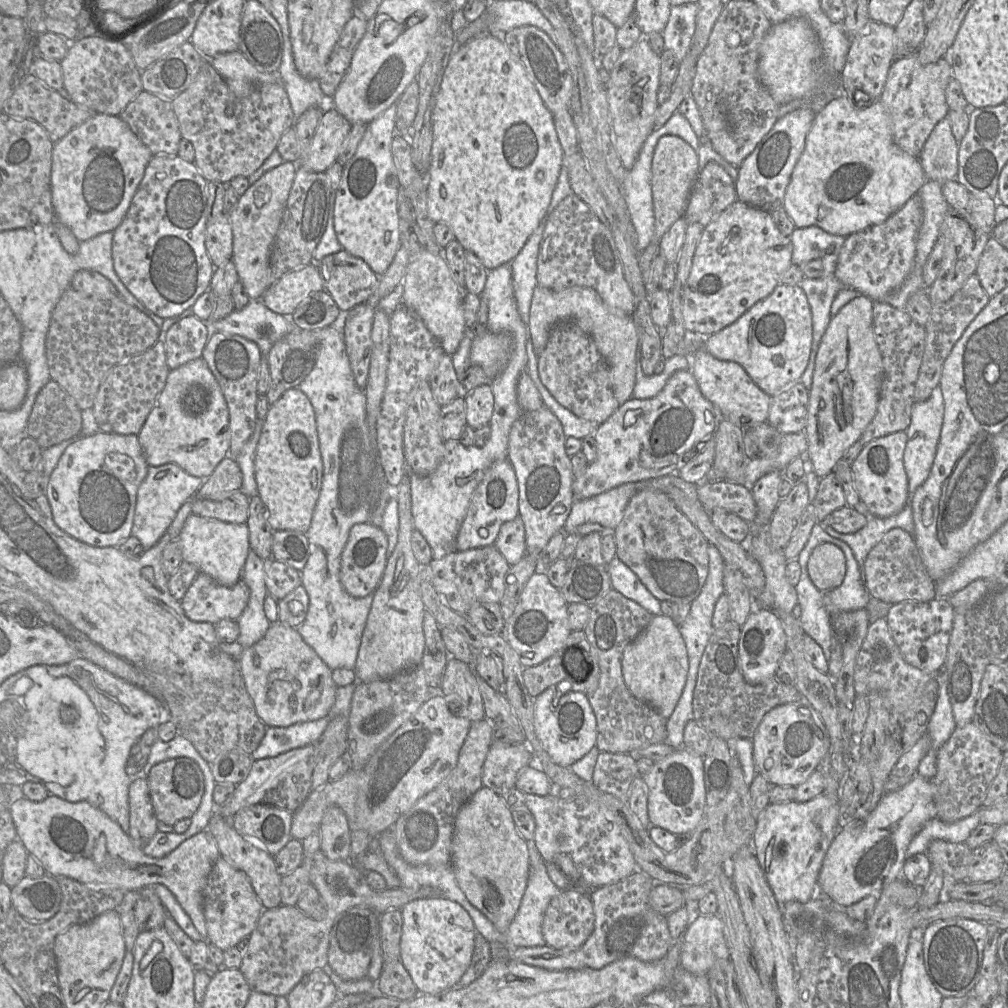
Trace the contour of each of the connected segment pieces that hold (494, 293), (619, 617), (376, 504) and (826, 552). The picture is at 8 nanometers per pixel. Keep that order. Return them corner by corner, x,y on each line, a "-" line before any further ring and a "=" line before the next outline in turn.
510,263
488,271
480,298
488,305
488,331
514,336
521,348
521,342
526,343
530,333
517,310
=
610,589
598,602
591,606
590,617
583,631
597,658
600,677
596,689
587,696
596,716
596,747
600,752
629,753
641,747
664,742
667,736
667,719
647,703
635,698
627,688
622,675
622,655
625,647
648,626
652,617
653,615
638,603
626,598
614,589
=
251,300
241,310
234,310
219,321
209,321
212,332
239,335
255,342
263,355
288,334
298,334
303,342
315,349
315,365
306,378
297,386
310,400
316,417
320,453
323,462
322,487
316,503
311,524
305,533
309,542
309,558
300,572
301,586
308,594
309,607
305,621
296,628
300,636
331,669
345,668
354,670
363,631
371,609
373,594
354,598
347,594
340,582
341,554
347,543
351,528
355,524
370,522
378,525
388,539
388,558
394,551
399,535
398,502
394,488
387,485
380,463
376,435
369,428
366,415
366,396
364,389
357,386
350,366
344,341
344,326
349,311
340,310
336,320
328,327
318,330
303,330
298,327
292,316
283,316
271,311
262,300
=
832,543
818,545
808,561
808,575
821,592
839,587
846,576
847,561
840,547

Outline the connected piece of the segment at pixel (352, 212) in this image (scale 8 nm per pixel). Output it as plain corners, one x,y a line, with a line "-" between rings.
397,101
367,125
355,154
344,165
335,194
334,228
339,243
352,256
363,259
382,276
401,245
398,214
399,179
392,155

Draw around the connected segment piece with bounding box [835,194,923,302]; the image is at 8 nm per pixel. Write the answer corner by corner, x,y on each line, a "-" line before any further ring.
919,195
912,196
904,206
884,222
855,232
848,237
840,250
835,276
845,286
866,295
872,301
881,301
897,290
911,272
916,255
917,236
923,220
923,208

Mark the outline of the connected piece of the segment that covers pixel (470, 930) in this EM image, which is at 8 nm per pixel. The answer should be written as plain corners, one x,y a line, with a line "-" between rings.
441,895
418,898
402,908
400,959
419,993
439,994
455,987
467,970
474,951
476,927
466,910

